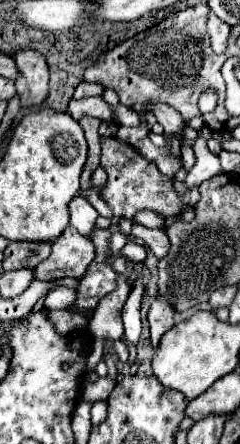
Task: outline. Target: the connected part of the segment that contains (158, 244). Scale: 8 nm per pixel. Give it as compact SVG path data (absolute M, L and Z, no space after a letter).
M133 223L131 235L141 239L141 243L145 243L155 253L157 259L161 259L169 251L169 239L167 239L163 229L147 229L147 227L139 225L139 223Z

